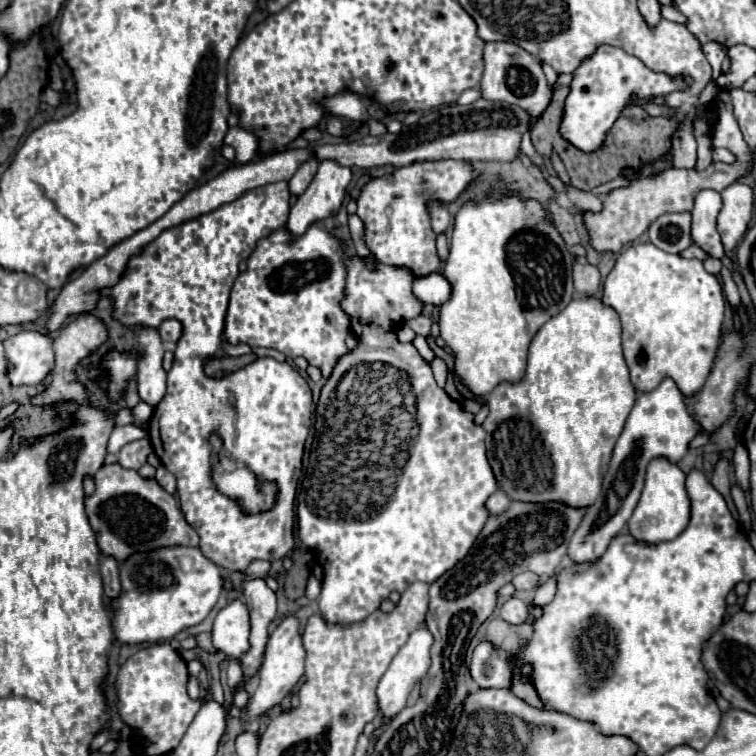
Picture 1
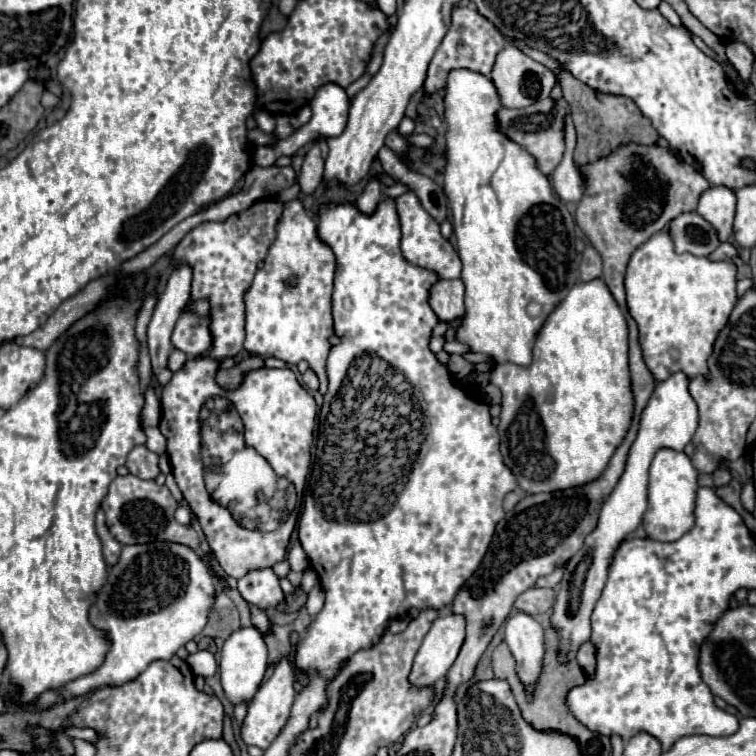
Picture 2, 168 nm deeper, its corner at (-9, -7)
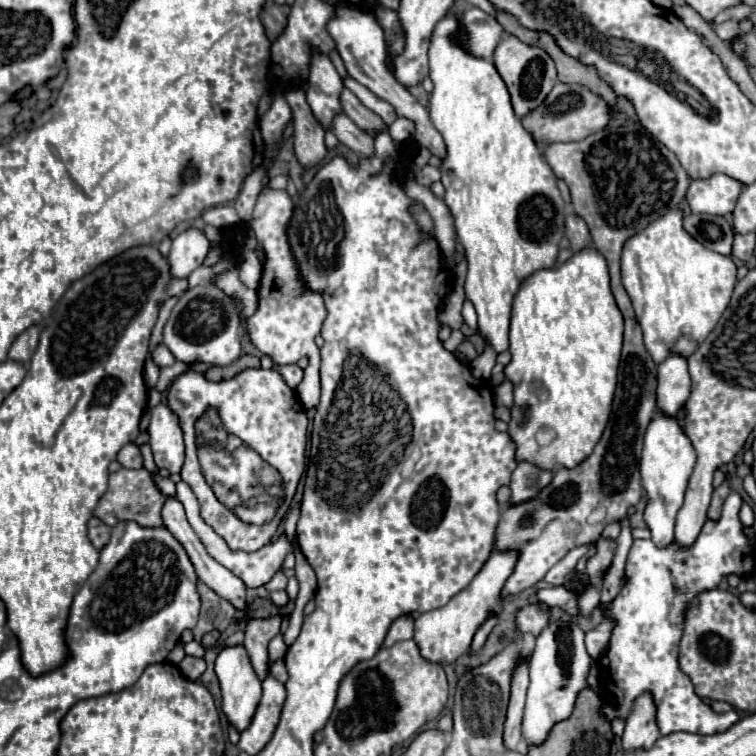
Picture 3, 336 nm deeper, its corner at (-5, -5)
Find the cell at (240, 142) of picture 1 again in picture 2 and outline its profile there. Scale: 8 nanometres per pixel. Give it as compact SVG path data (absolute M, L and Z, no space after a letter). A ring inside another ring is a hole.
M332 82L320 86L320 88L316 90L314 98L312 98L312 102L310 102L310 108L312 108L312 118L310 118L308 124L304 124L300 130L296 130L296 132L290 134L288 138L280 140L274 148L258 146L258 148L254 150L254 164L256 164L256 166L264 166L264 168L268 168L270 164L276 162L278 156L292 156L292 154L298 152L304 144L316 140L316 136L334 138L334 136L342 134L342 130L346 128L346 122L348 122L348 108L350 108L350 98L348 98L348 94L346 94L346 90L344 90L342 86L332 84Z

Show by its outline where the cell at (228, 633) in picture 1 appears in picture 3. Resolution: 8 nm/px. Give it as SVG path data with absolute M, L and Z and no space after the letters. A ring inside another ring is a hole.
M244 644L226 646L220 650L220 654L216 658L216 676L220 682L220 690L222 690L222 710L228 718L228 722L242 732L242 728L246 728L246 724L250 724L250 720L256 712L258 700L262 696L260 678L254 672L254 666L250 662L250 656L248 656Z

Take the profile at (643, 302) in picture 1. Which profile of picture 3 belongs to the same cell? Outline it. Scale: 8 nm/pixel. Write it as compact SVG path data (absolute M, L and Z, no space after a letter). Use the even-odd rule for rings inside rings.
M674 210L624 244L622 284L642 326L644 346L654 364L662 364L672 354L690 358L698 344L706 340L730 302L736 284L736 264L730 256L710 252L698 240L686 236L682 214Z

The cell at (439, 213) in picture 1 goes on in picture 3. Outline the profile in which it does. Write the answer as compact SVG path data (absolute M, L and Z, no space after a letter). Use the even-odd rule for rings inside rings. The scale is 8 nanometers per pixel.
M338 114L332 122L332 132L338 136L338 140L348 146L352 152L356 152L360 158L372 158L374 154L374 138L360 130L346 114Z

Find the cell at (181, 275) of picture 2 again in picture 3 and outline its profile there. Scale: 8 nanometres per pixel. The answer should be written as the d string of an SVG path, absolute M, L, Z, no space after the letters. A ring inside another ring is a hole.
M190 228L174 238L170 250L170 274L172 278L186 278L194 268L202 266L202 260L208 252L208 240L202 230Z

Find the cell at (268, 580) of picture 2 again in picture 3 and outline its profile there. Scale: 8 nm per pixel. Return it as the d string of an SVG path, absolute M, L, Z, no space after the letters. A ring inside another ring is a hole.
M178 482L176 484L176 500L180 500L182 502L182 506L184 506L184 510L186 510L186 516L188 516L188 522L190 522L190 526L194 528L194 532L200 536L200 540L204 542L204 546L206 546L206 550L210 552L210 556L214 558L214 560L218 560L224 568L228 568L232 574L236 574L248 588L260 588L260 586L264 586L264 584L268 584L270 580L272 580L272 576L282 568L282 562L284 562L284 556L292 550L292 546L290 546L290 542L284 538L284 534L280 536L280 538L276 538L274 542L270 542L266 548L260 548L258 552L232 552L232 550L228 550L228 546L226 546L226 542L202 520L202 516L200 516L200 506L198 506L198 500L196 500L196 496L194 496L194 492L190 490L190 486L186 484L186 482Z

